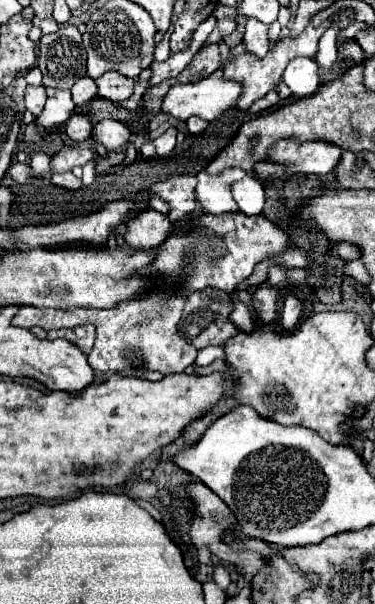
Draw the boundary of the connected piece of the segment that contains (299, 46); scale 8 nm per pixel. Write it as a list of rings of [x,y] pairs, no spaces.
[[[329,21],[329,23],[323,23],[321,27],[311,27],[311,25],[309,25],[309,27],[305,27],[305,31],[303,31],[299,37],[295,37],[295,39],[291,39],[291,37],[279,39],[279,41],[273,45],[273,49],[271,49],[263,59],[255,59],[255,61],[253,61],[253,55],[243,53],[243,55],[239,55],[235,61],[225,61],[225,63],[223,63],[225,77],[243,83],[243,93],[241,93],[241,97],[239,97],[239,101],[237,101],[237,107],[243,109],[243,111],[247,111],[249,105],[251,105],[255,99],[259,99],[259,97],[263,97],[265,93],[269,93],[269,91],[281,81],[281,75],[283,75],[283,71],[285,71],[285,67],[287,67],[287,63],[289,63],[291,59],[301,57],[301,55],[313,59],[315,53],[317,53],[317,41],[319,41],[319,37],[323,35],[323,31],[325,31],[329,25],[331,25],[331,21]]]

